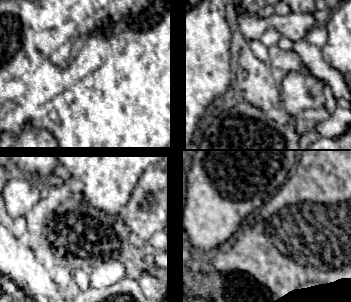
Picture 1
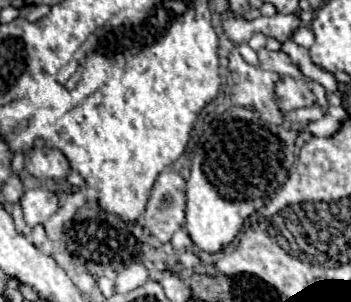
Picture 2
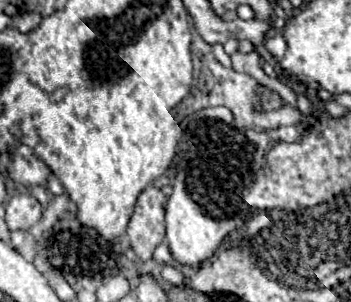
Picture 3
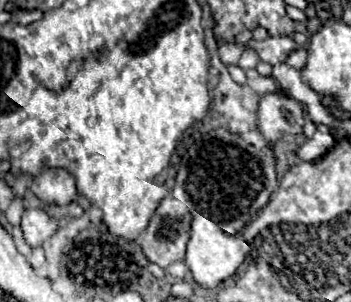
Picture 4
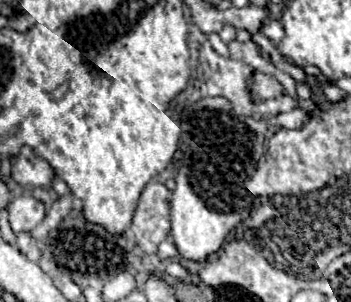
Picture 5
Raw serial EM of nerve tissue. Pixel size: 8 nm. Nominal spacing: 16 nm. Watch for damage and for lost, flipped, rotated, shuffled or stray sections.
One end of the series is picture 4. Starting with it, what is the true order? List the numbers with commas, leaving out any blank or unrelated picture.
4, 1, 2, 5, 3

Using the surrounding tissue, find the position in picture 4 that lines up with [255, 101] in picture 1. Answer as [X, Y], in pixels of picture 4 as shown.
[233, 124]

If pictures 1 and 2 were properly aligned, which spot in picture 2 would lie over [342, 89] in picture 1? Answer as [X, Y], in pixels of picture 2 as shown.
[333, 87]

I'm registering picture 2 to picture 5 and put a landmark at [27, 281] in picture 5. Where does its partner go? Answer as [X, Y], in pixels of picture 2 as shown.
[42, 272]

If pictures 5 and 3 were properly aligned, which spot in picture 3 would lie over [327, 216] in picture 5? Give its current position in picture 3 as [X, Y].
[323, 232]

